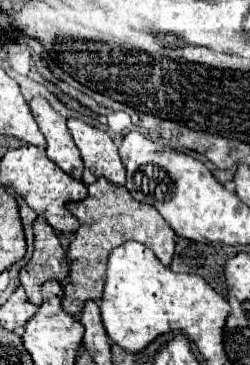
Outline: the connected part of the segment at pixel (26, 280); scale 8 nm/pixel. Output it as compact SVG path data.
M36 218L34 224L34 252L30 262L20 270L20 284L26 290L28 300L34 306L42 304L40 286L46 280L62 282L68 276L68 258L58 242L56 232L44 218Z

